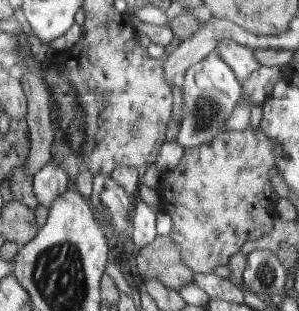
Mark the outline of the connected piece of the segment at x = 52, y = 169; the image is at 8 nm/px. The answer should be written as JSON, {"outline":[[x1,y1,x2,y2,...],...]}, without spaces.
{"outline":[[49,160,35,175,33,175,33,189,39,205,49,209,53,201,68,187,69,181,66,171,55,160]]}

